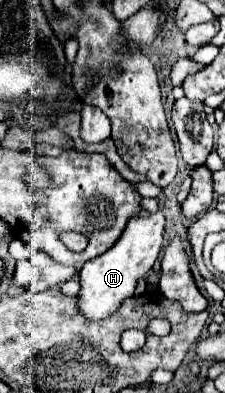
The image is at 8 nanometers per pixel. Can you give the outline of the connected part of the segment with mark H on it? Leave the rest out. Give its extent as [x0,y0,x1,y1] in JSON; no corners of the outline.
[77,210,165,320]

